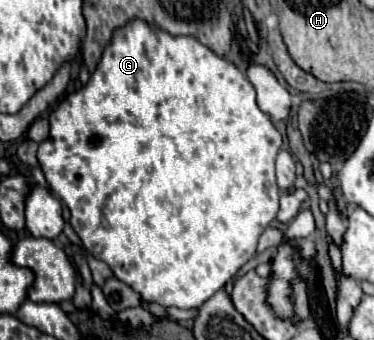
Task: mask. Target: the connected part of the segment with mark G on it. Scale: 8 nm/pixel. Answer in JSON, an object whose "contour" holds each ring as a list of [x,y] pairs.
{"contour":[[[132,19],[130,23],[118,27],[112,33],[112,39],[102,51],[96,71],[90,75],[88,83],[80,91],[64,97],[50,113],[50,135],[46,141],[40,143],[38,163],[44,171],[50,191],[60,197],[70,209],[70,225],[78,233],[86,251],[90,251],[96,259],[108,263],[114,275],[126,285],[130,285],[136,293],[140,293],[144,301],[154,301],[162,307],[196,309],[208,297],[212,297],[212,293],[222,289],[248,259],[254,257],[258,237],[276,217],[280,195],[274,177],[274,159],[280,151],[280,145],[282,135],[272,125],[270,117],[260,111],[260,107],[256,105],[256,93],[252,83],[234,63],[216,55],[192,35],[174,37],[152,23]]]}

